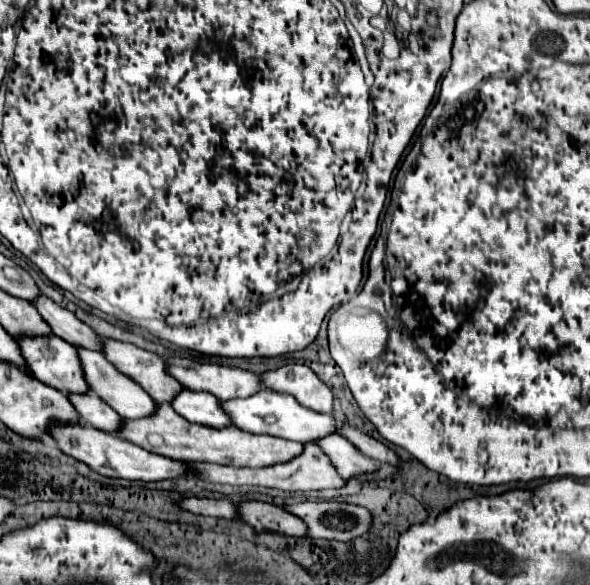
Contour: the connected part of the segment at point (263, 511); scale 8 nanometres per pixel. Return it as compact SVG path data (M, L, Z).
M244 502L238 506L238 512L242 514L242 520L254 526L258 532L268 530L284 536L308 536L308 526L280 506L264 502Z

